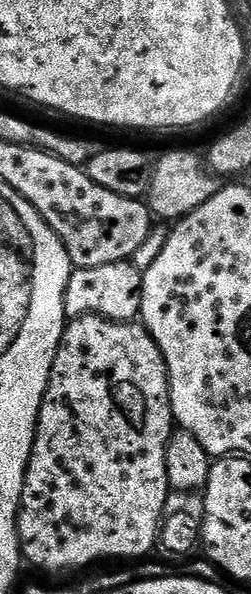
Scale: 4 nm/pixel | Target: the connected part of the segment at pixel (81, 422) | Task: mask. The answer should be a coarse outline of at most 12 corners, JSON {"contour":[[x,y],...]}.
{"contour":[[138,321],[66,323],[19,501],[43,570],[156,549],[171,389]]}

